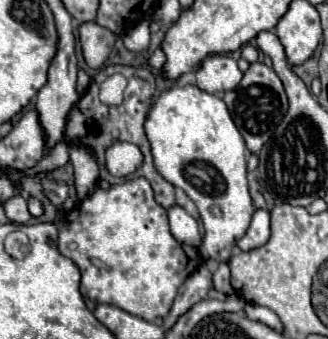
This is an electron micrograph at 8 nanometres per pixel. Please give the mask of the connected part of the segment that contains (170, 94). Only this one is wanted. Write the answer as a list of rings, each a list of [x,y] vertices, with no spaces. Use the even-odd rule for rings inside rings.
[[[190,84],[162,90],[146,112],[144,132],[152,146],[158,174],[176,188],[182,188],[202,216],[206,230],[200,246],[202,258],[228,262],[236,240],[250,226],[254,206],[246,180],[246,144],[224,100]],[[212,206],[220,208],[220,216],[212,214]]]

